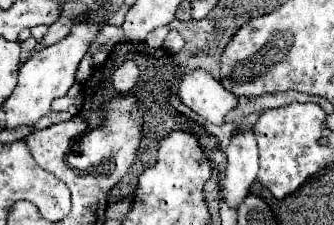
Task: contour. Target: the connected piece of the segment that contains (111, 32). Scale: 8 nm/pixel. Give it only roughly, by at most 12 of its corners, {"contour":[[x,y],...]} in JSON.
{"contour":[[108,24],[90,42],[90,52],[100,42],[126,40],[122,28]]}

